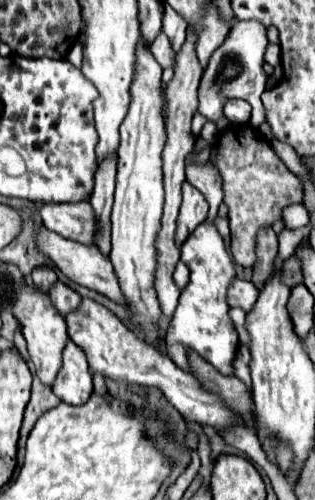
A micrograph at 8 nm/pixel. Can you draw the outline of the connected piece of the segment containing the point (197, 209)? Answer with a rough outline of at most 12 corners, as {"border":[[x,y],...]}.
{"border":[[182,184],[176,244],[182,246],[208,216],[208,202]]}

